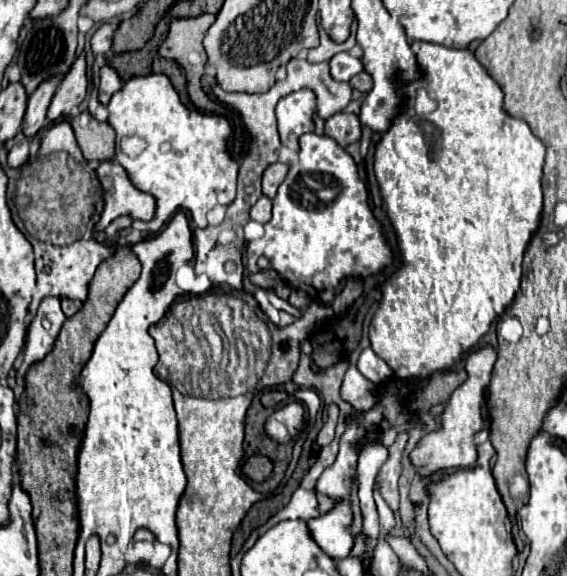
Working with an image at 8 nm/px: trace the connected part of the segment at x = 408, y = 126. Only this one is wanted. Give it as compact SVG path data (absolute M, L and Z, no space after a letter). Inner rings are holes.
M410 41L410 47L416 53L420 79L398 85L402 113L394 117L374 149L374 173L388 209L386 213L398 235L402 267L382 287L382 301L370 325L370 343L374 353L390 365L398 381L380 387L380 399L368 413L352 413L352 423L340 439L340 453L334 465L328 467L314 485L316 493L338 499L333 510L307 520L314 541L332 559L346 557L352 549L352 535L348 533L352 519L348 493L358 459L354 441L364 433L384 433L404 425L410 413L402 405L402 399L416 387L416 383L408 379L424 379L434 371L448 369L488 333L490 323L502 315L520 287L522 253L528 247L530 235L539 227L543 209L542 165L546 148L522 119L510 117L502 109L502 91L476 61L474 53L470 49L450 49L424 41ZM418 87L426 87L430 95L438 99L434 113L418 115L414 111L414 93Z

